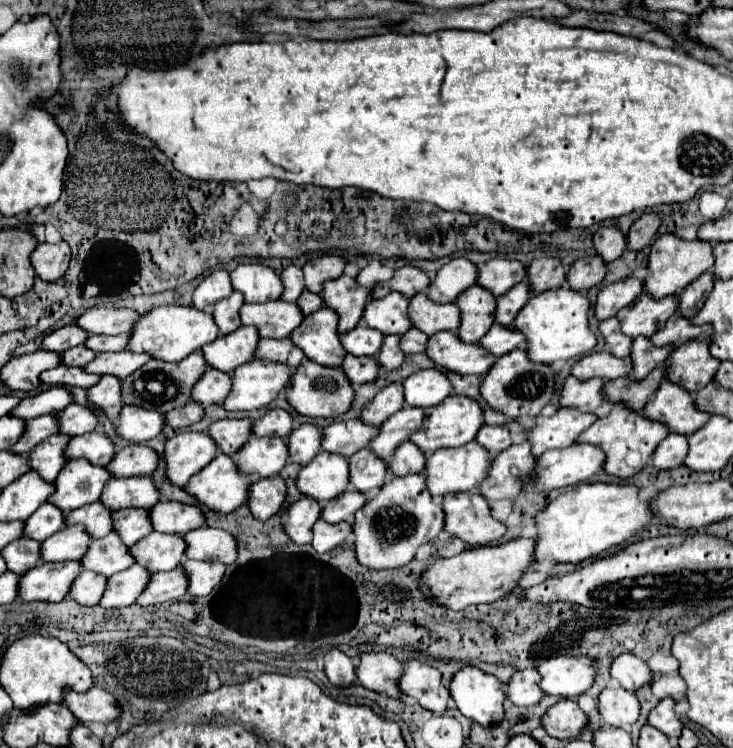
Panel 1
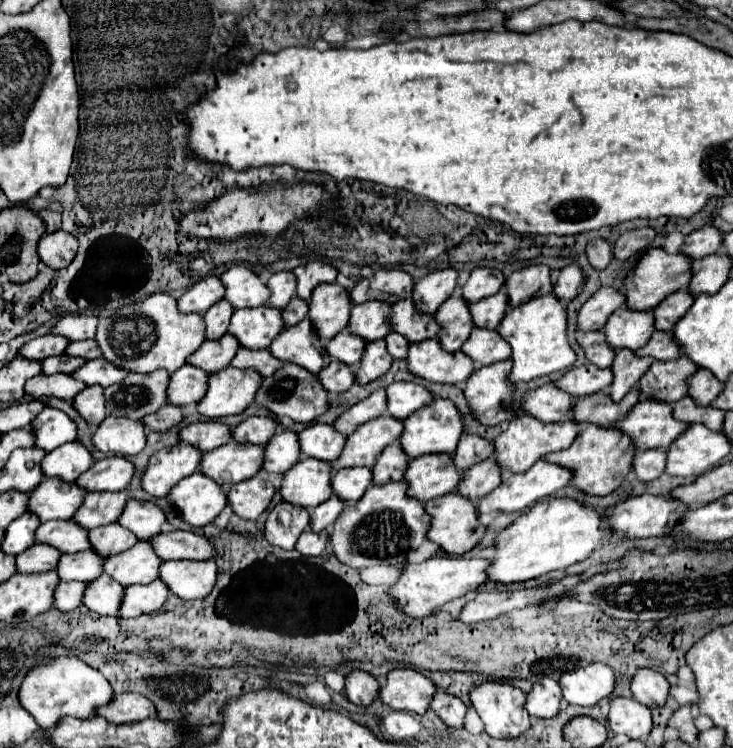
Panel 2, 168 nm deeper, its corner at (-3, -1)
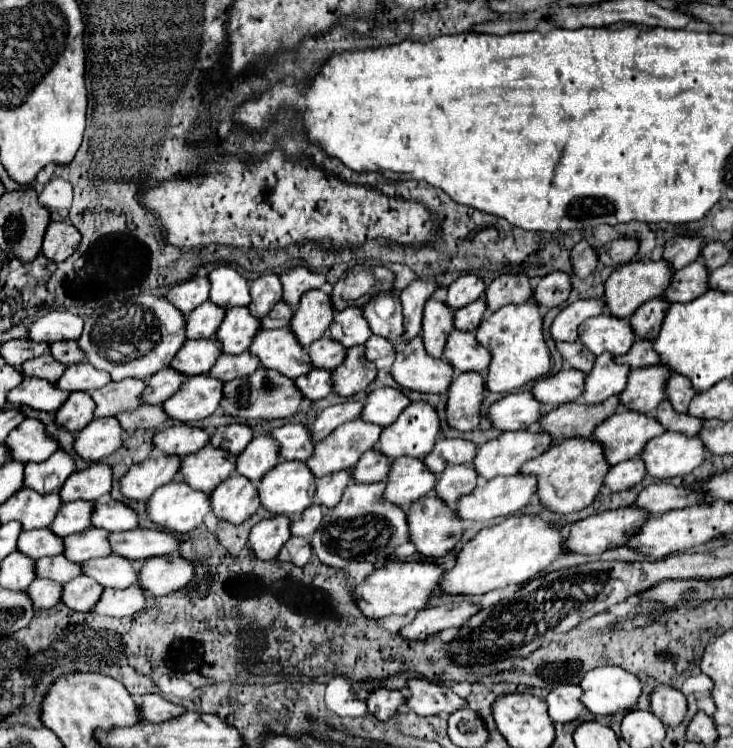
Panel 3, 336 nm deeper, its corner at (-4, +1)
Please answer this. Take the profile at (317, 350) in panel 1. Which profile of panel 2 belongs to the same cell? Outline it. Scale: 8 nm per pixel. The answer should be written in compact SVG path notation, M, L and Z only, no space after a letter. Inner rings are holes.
M303 319L293 327L285 327L285 331L273 339L269 351L273 357L305 367L313 375L329 365L329 355L323 351L323 345L317 333L311 329L309 319Z

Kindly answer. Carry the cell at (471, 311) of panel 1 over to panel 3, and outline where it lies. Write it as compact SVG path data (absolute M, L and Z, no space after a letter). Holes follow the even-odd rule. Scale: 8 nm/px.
M430 299L424 309L424 347L432 357L442 357L448 335L454 329L454 311L438 299Z

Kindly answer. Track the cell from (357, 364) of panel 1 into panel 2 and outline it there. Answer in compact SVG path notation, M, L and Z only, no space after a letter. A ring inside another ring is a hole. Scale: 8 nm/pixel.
M333 359L327 367L323 367L317 377L321 379L321 385L325 387L327 393L345 393L355 383L351 367L337 359Z

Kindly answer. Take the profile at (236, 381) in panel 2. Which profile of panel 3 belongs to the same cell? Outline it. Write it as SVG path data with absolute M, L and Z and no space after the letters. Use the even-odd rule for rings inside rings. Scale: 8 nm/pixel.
M188 377L186 385L182 385L182 389L174 397L170 397L162 407L172 419L178 419L182 423L202 421L214 415L214 411L220 407L222 391L224 383L216 377Z

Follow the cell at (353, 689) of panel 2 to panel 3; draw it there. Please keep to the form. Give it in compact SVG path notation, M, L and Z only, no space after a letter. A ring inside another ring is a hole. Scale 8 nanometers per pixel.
M376 689L372 693L368 693L366 697L366 705L368 705L368 713L372 713L376 719L386 721L390 717L394 717L396 709L402 705L402 701L406 699L406 695L402 691L390 691L390 689Z

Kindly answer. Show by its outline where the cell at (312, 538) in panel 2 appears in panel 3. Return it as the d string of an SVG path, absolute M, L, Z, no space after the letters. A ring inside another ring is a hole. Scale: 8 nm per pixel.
M290 537L278 555L280 561L288 561L294 565L306 565L312 557L314 549L306 537Z

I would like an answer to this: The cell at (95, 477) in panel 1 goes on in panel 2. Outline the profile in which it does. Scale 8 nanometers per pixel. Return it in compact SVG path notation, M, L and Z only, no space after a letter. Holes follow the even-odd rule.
M43 479L29 493L27 511L35 513L39 523L51 519L67 521L79 509L85 495L87 491L77 487L75 483L63 483L59 479Z

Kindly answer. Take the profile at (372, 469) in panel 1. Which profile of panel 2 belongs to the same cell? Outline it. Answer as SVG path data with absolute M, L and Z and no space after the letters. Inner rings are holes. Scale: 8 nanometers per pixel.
M349 467L333 475L333 493L345 503L361 499L367 485L371 485L371 471L367 467Z

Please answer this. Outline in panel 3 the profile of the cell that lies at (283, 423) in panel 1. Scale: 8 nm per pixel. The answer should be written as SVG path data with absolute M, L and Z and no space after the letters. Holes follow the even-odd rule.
M232 423L226 427L218 427L216 433L212 435L210 443L230 449L230 453L242 453L246 449L246 445L252 441L252 437L254 437L254 429L250 425Z

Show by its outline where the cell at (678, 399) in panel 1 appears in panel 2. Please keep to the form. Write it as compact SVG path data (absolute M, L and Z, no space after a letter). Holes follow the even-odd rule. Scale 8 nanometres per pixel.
M639 401L621 423L613 425L633 439L637 451L641 449L667 449L689 425L673 419L669 403Z

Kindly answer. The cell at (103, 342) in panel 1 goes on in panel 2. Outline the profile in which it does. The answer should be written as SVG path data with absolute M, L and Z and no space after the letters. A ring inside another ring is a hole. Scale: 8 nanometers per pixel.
M93 339L87 341L73 341L69 343L69 347L65 347L65 355L71 357L83 357L83 359L99 359L101 357L101 349L97 347L97 343Z

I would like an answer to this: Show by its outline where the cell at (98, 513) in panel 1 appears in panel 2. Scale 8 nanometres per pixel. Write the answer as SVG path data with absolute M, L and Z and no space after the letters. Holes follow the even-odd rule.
M49 521L37 529L37 541L55 547L61 553L77 553L89 549L87 529L71 521Z

